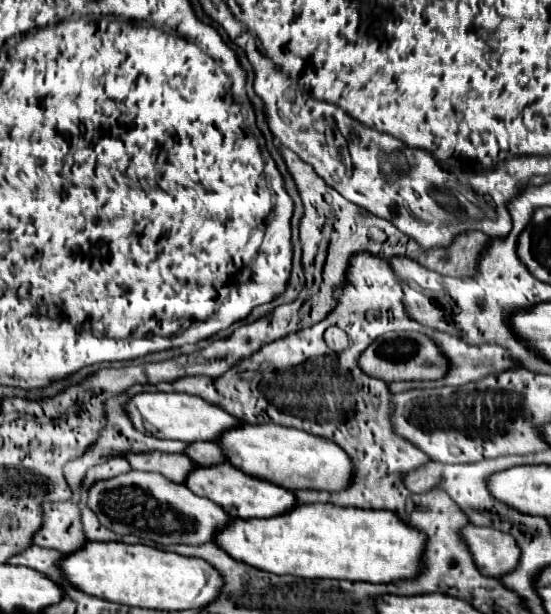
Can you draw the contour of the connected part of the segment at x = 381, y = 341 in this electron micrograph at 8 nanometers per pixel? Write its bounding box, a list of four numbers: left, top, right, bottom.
[359,331,449,381]

